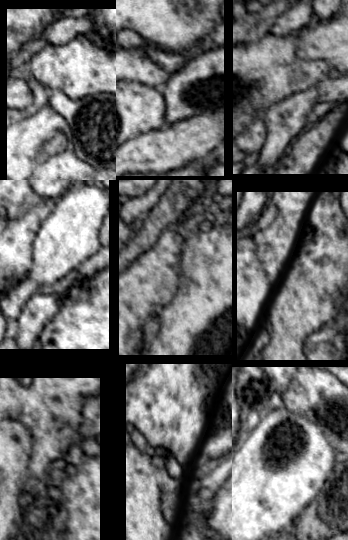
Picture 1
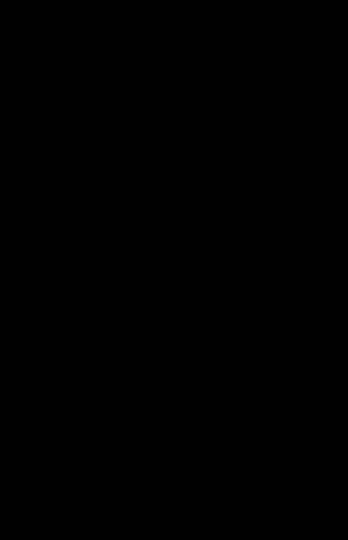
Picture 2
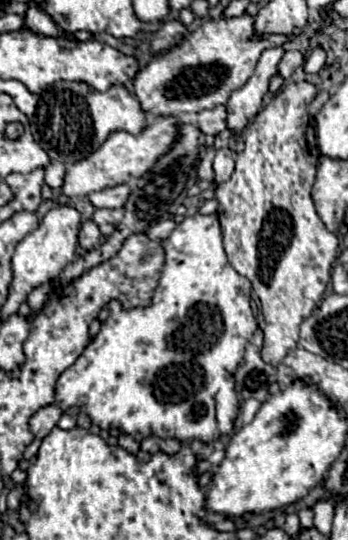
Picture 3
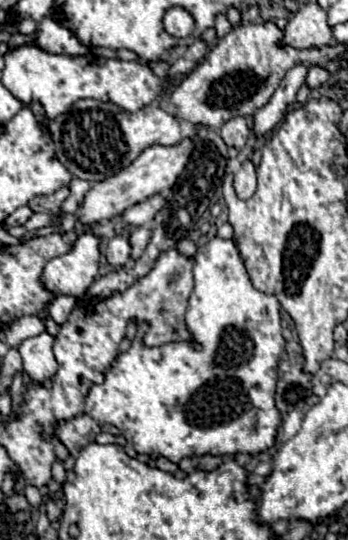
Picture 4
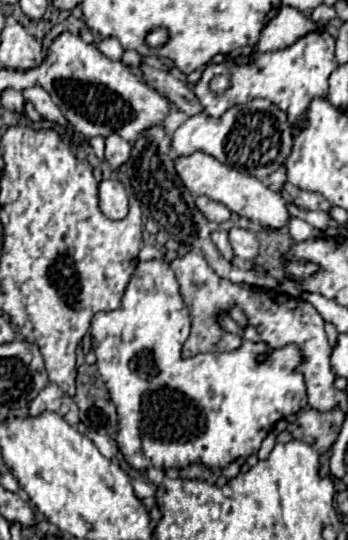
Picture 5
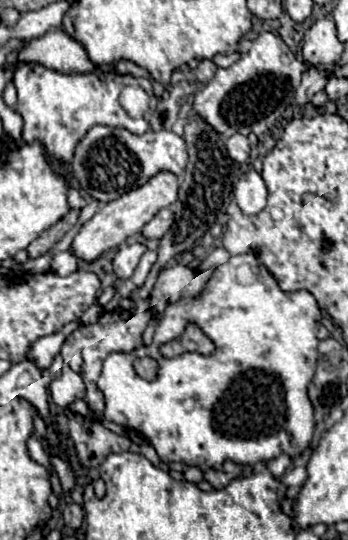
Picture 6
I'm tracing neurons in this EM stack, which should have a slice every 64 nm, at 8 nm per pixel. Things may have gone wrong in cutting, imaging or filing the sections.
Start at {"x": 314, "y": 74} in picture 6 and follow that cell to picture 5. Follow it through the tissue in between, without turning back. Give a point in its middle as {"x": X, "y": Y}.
{"x": 41, "y": 100}

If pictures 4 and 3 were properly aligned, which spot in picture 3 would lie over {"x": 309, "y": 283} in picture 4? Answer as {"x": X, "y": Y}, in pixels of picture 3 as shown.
{"x": 279, "y": 269}

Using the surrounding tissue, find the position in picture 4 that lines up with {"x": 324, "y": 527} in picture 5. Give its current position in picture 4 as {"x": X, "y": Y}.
{"x": 73, "y": 527}

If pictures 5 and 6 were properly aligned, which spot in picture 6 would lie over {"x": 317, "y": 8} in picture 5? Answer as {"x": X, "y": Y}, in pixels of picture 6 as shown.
{"x": 29, "y": 38}

